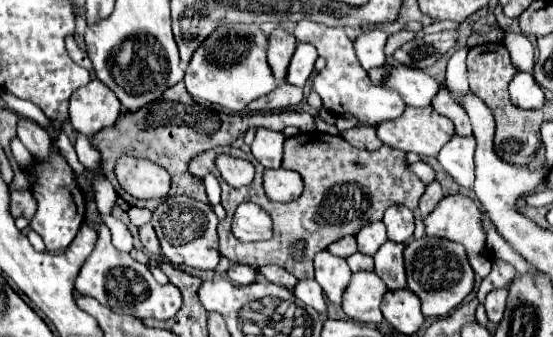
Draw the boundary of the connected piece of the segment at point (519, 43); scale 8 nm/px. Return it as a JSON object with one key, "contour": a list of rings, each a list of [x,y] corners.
{"contour":[[[507,32],[503,44],[509,48],[511,62],[519,72],[531,72],[533,70],[533,46],[523,34]]]}

